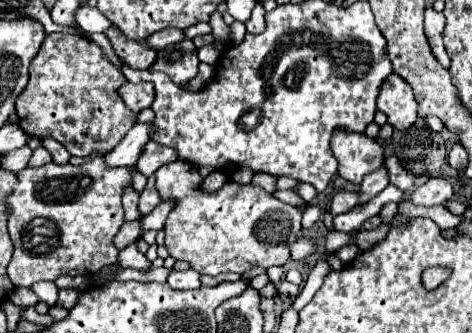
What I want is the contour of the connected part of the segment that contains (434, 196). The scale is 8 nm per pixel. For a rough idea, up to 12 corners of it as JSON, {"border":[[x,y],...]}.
{"border":[[430,178],[411,194],[413,204],[437,206],[453,196],[445,178]]}

